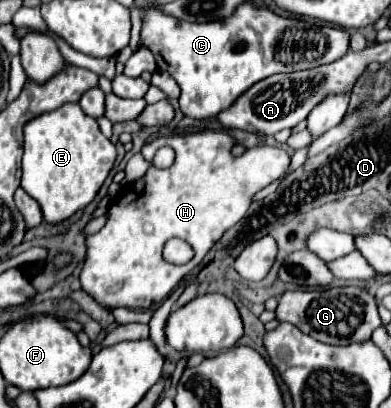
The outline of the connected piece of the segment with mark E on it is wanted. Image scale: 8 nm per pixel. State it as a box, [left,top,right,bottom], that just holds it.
[21,103,115,223]

